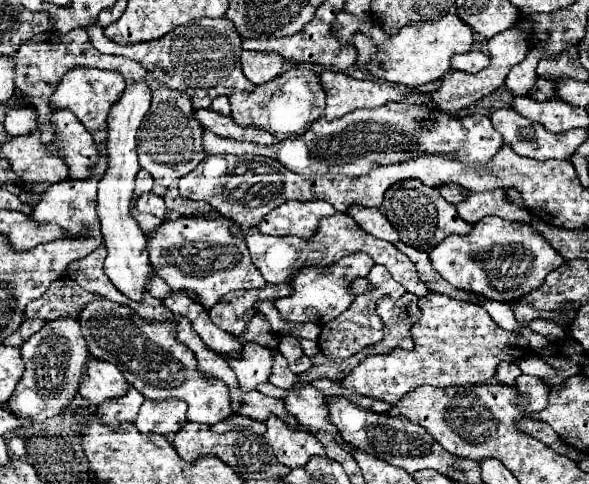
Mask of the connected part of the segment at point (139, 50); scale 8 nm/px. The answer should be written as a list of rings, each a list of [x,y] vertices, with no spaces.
[[[200,19],[192,21],[188,25],[176,27],[172,33],[164,35],[156,41],[146,43],[134,43],[134,45],[118,45],[104,37],[102,27],[98,23],[92,23],[86,27],[88,37],[92,45],[100,53],[110,55],[124,55],[140,65],[144,65],[148,71],[154,73],[154,77],[168,87],[176,91],[184,91],[192,99],[194,109],[208,109],[210,103],[218,95],[232,95],[236,91],[252,91],[256,85],[248,81],[240,69],[240,53],[242,53],[242,37],[236,33],[236,27],[230,19]]]

